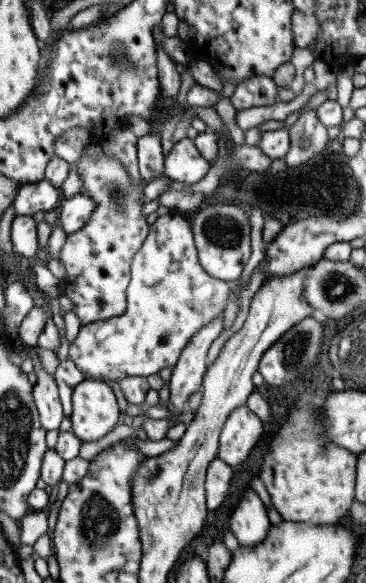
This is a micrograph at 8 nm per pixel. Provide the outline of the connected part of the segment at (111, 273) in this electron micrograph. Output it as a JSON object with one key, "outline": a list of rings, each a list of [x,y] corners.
{"outline":[[[83,148],[72,168],[82,180],[82,194],[93,201],[93,209],[83,226],[66,236],[57,258],[65,275],[57,284],[60,293],[71,299],[71,312],[82,326],[124,313],[130,261],[140,249],[149,226],[142,215],[144,184],[130,185],[127,171],[118,159],[103,151],[89,156]]]}

